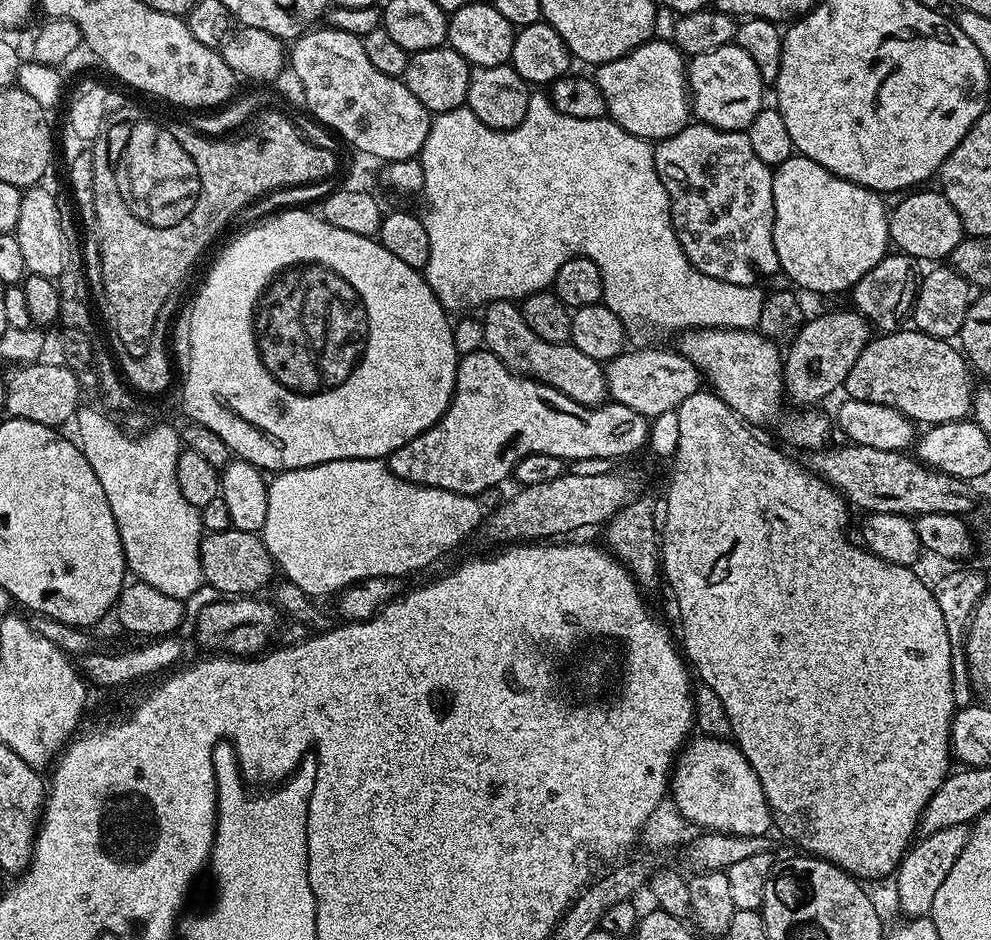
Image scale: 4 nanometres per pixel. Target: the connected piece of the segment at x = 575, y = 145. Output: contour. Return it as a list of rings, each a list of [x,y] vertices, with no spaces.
[[[529,95],[528,105],[526,106],[526,114],[522,118],[522,122],[513,128],[506,130],[498,130],[497,128],[487,128],[480,119],[478,119],[467,106],[463,108],[455,108],[449,112],[441,112],[432,116],[432,125],[426,134],[426,142],[422,146],[418,159],[422,164],[423,177],[425,186],[422,191],[422,198],[428,203],[428,213],[423,213],[422,219],[425,224],[427,237],[430,242],[429,262],[422,269],[422,275],[428,281],[429,286],[434,290],[436,297],[440,299],[440,305],[449,313],[468,312],[471,308],[477,310],[483,309],[485,306],[492,304],[495,300],[511,300],[513,302],[523,302],[530,294],[535,292],[545,291],[551,285],[552,280],[558,274],[558,266],[562,266],[562,262],[566,262],[575,256],[585,256],[590,258],[590,262],[594,262],[594,266],[598,266],[598,270],[602,270],[602,286],[604,287],[604,298],[602,303],[610,310],[614,310],[614,314],[618,314],[620,319],[632,324],[645,324],[648,328],[657,328],[660,332],[676,332],[675,334],[683,333],[685,330],[695,330],[698,328],[747,328],[755,329],[762,315],[762,306],[766,297],[765,290],[760,289],[760,286],[751,284],[731,284],[730,282],[722,282],[718,278],[710,278],[706,274],[702,274],[688,259],[682,250],[682,246],[676,237],[676,228],[672,225],[672,207],[670,206],[670,198],[666,194],[666,186],[662,186],[662,182],[658,178],[658,170],[656,169],[656,154],[653,145],[647,140],[639,140],[634,134],[630,134],[626,130],[622,130],[622,126],[618,126],[610,118],[601,118],[599,120],[583,120],[582,118],[570,118],[566,114],[562,114],[558,109],[552,106],[551,99],[547,95],[536,96]]]

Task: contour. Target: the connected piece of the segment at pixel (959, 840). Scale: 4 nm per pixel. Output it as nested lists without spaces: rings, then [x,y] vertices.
[[[963,824],[947,826],[936,833],[921,835],[904,853],[900,866],[894,873],[894,881],[896,880],[896,900],[905,917],[915,918],[931,913],[934,894],[938,894],[938,886],[942,886],[954,862],[958,862],[958,854],[962,854],[962,846],[966,846],[968,841],[968,833],[969,829]]]

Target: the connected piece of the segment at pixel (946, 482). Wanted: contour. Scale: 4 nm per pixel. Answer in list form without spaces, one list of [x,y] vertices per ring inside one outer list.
[[[851,442],[845,445],[845,448],[825,446],[813,451],[806,464],[835,488],[853,509],[864,508],[865,513],[885,512],[909,518],[931,512],[968,514],[971,510],[972,500],[967,496],[969,485],[965,481],[928,468],[903,451],[874,450],[874,446]]]

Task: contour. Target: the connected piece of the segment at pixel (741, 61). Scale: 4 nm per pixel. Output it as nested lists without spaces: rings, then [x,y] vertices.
[[[735,42],[691,57],[687,61],[686,71],[690,108],[701,124],[709,124],[727,132],[739,132],[746,130],[761,108],[765,107],[764,79],[758,74],[758,66],[754,66],[754,58],[750,58],[750,54],[746,54],[746,50],[742,50]]]

